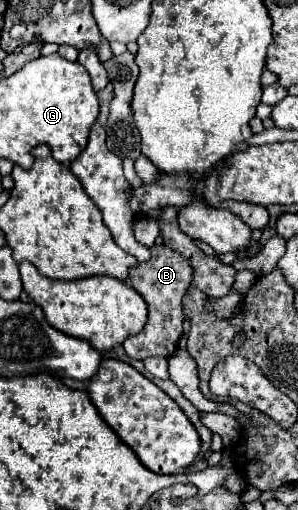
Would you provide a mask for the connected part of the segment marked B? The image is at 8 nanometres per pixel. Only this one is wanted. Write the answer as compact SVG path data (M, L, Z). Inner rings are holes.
M165 244L151 246L151 258L145 264L137 264L129 270L129 284L145 298L149 306L149 320L143 332L129 336L123 342L123 348L129 358L145 360L149 356L173 356L177 352L179 336L183 334L183 312L181 312L181 298L187 292L193 274L191 264L179 252L165 248Z

